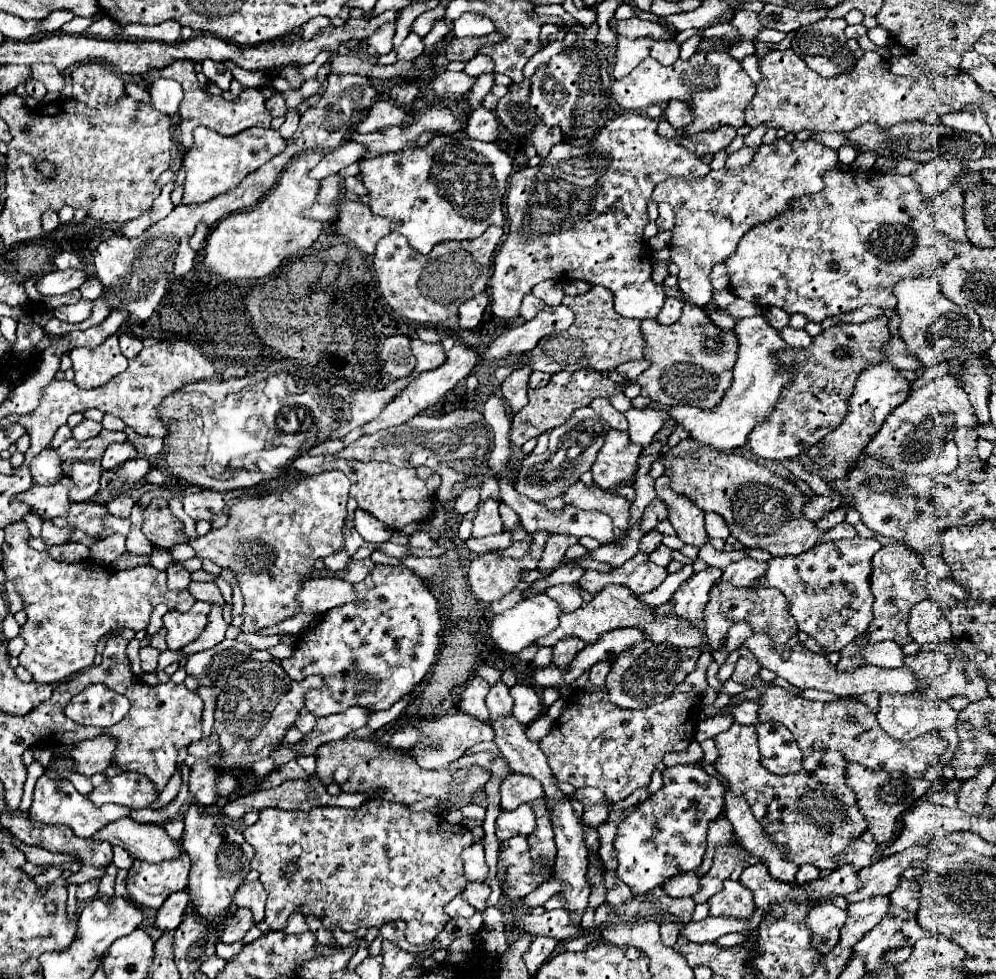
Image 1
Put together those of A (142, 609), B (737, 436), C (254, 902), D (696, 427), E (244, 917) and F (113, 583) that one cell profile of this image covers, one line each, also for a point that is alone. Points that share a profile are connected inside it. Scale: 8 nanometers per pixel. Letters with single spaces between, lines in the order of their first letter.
A F
B D
C
E

